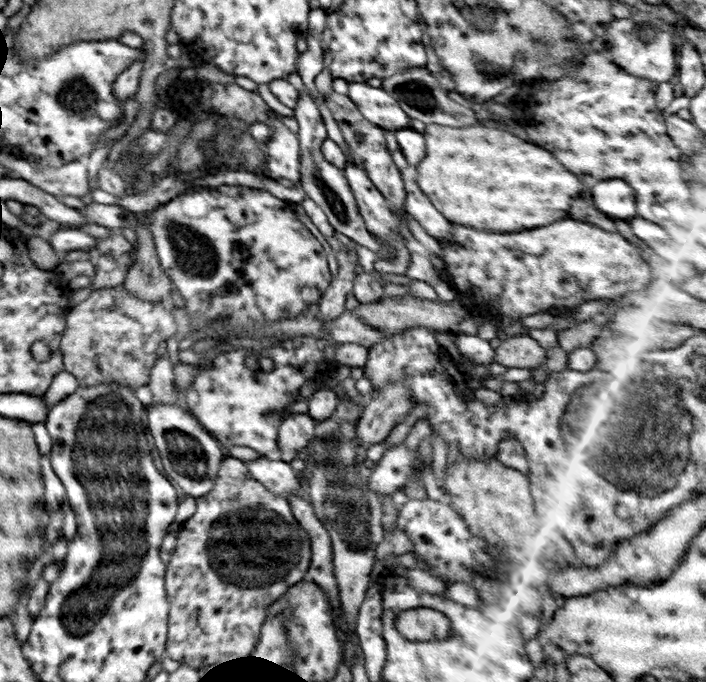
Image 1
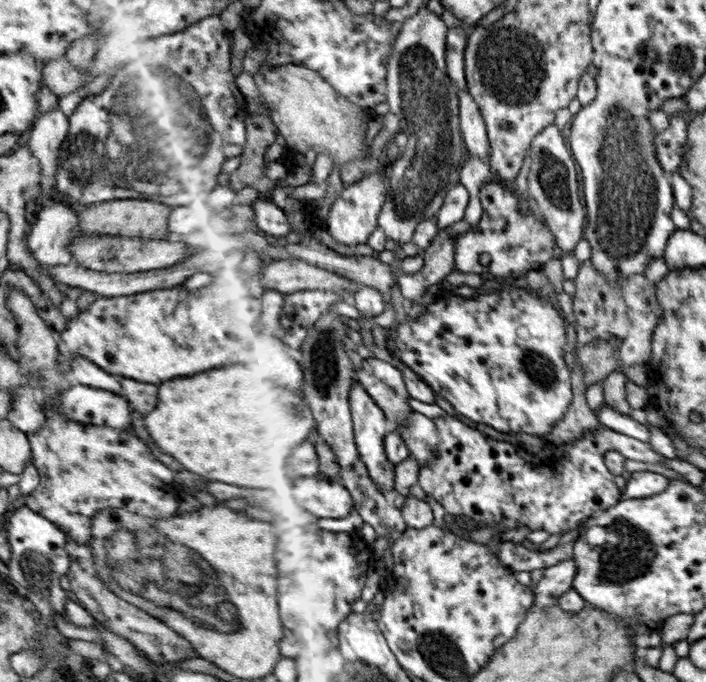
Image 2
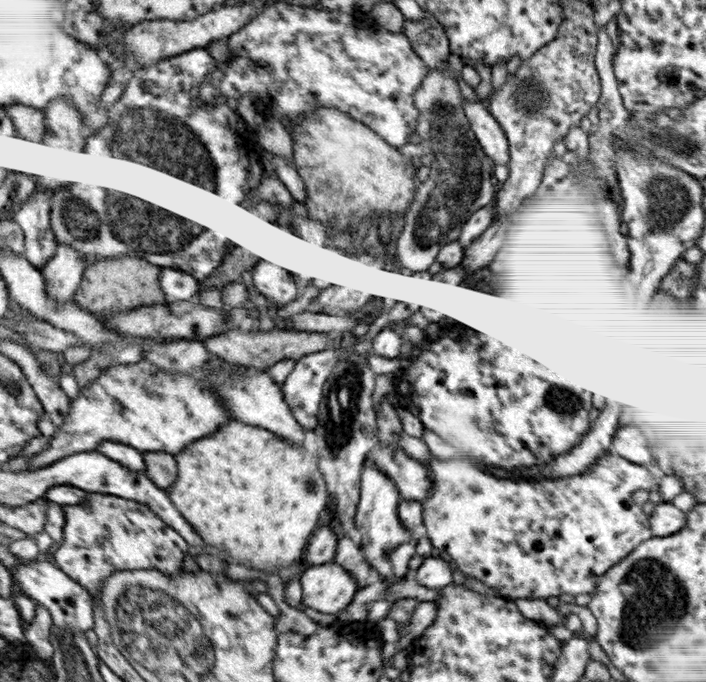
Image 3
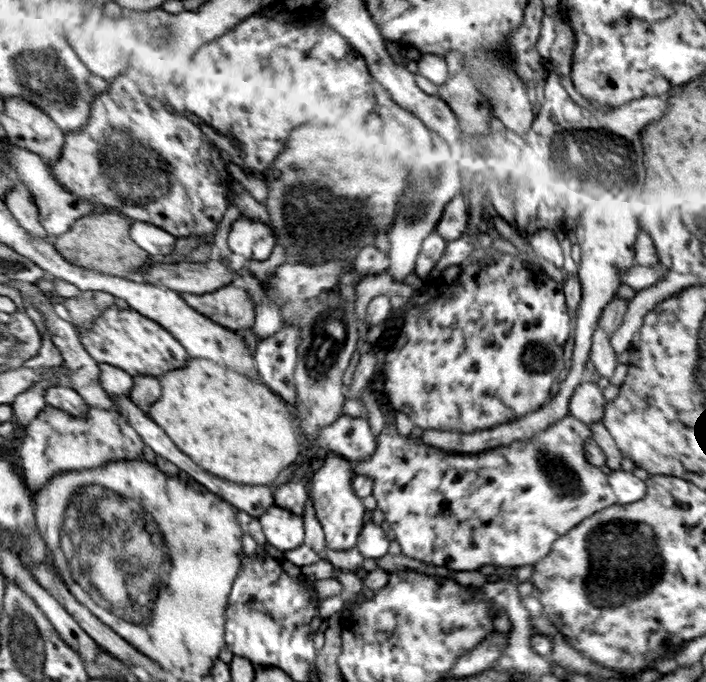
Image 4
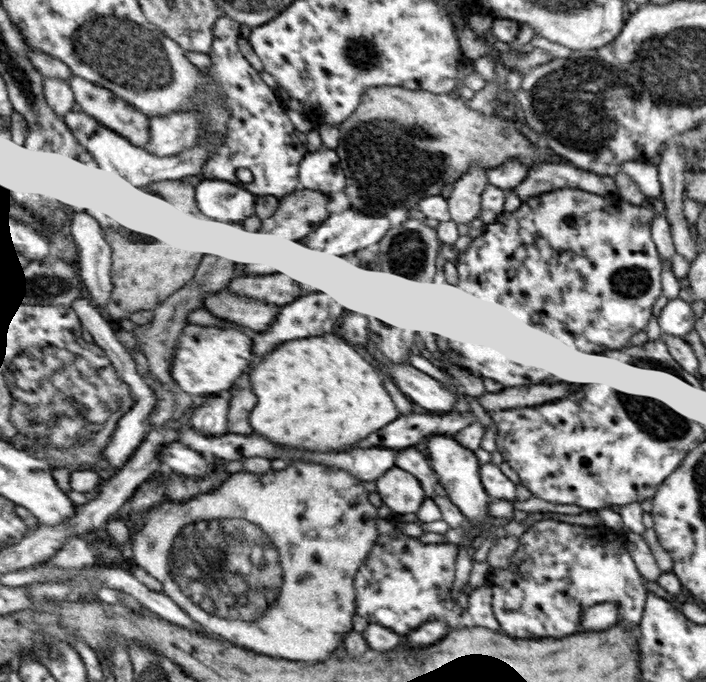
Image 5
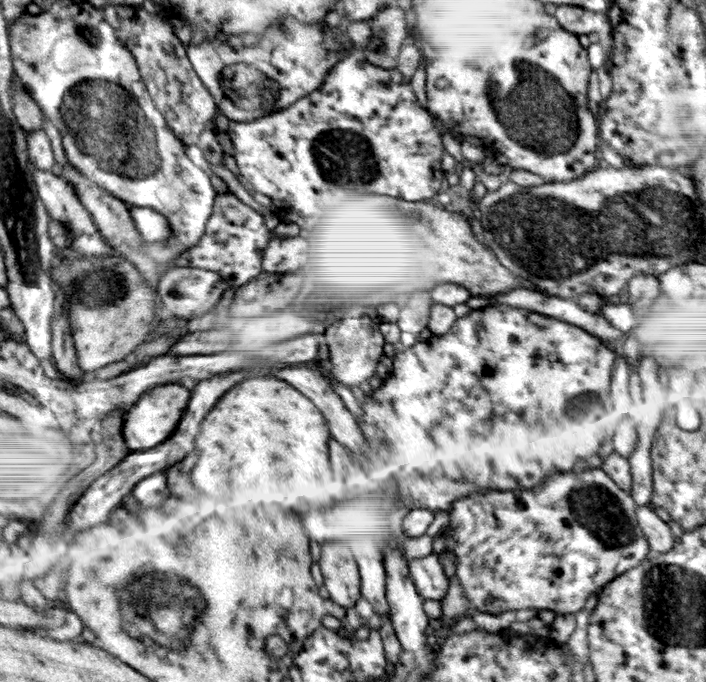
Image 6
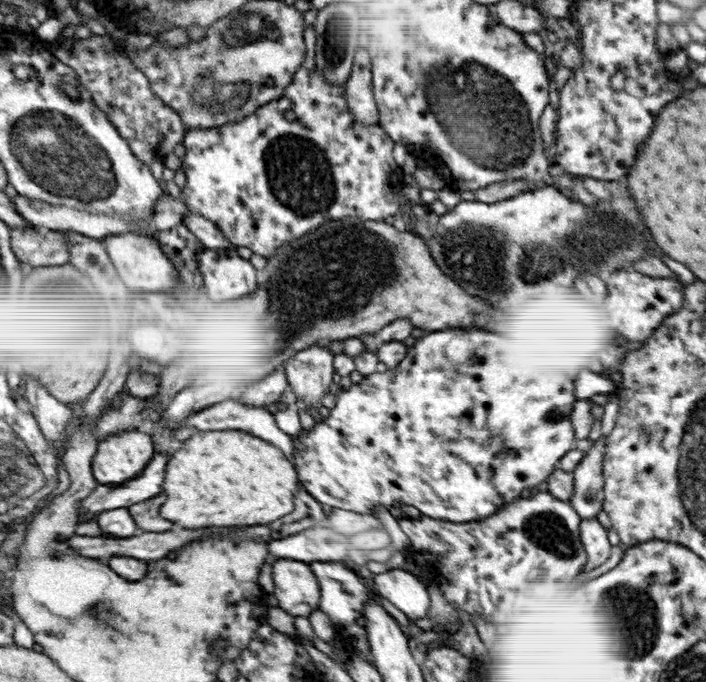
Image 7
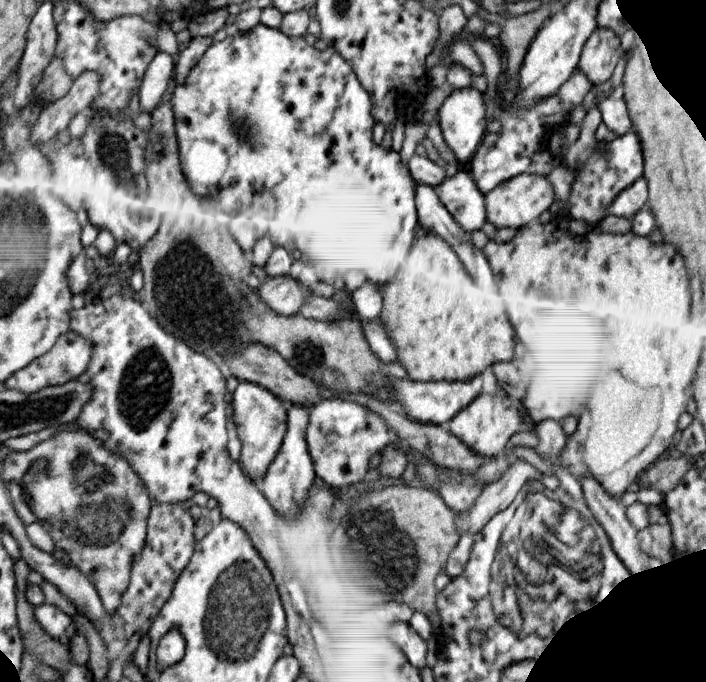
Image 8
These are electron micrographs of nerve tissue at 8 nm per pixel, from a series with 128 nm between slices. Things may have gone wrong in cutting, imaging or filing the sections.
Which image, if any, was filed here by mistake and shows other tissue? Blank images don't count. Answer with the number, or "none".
none

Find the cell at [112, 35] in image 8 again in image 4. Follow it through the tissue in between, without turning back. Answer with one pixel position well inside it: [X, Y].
[677, 252]

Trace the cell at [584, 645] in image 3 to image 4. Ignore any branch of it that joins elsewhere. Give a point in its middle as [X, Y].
[480, 660]

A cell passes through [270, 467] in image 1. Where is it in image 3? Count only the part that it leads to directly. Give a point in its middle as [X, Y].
[489, 133]

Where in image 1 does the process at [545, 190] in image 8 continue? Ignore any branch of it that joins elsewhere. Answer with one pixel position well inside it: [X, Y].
[377, 107]

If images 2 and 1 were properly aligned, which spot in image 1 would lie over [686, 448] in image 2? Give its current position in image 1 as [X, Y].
[40, 230]

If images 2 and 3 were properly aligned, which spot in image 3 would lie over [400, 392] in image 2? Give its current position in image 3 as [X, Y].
[410, 448]

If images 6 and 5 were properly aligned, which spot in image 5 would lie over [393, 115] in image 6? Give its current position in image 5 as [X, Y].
[405, 4]

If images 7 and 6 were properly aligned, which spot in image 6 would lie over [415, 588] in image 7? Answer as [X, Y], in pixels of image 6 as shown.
[443, 570]

